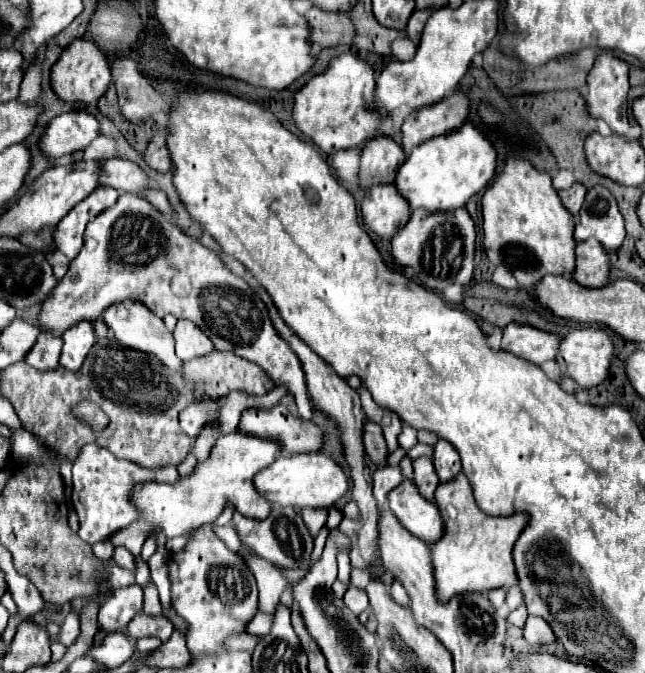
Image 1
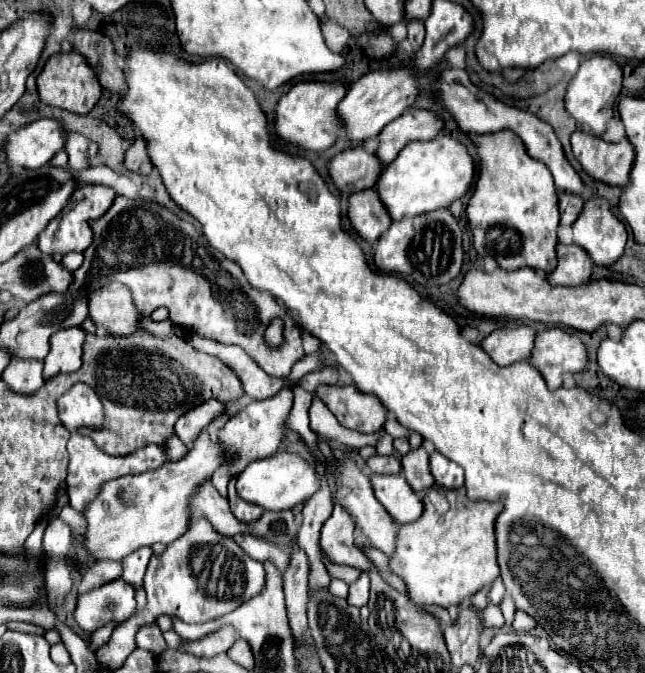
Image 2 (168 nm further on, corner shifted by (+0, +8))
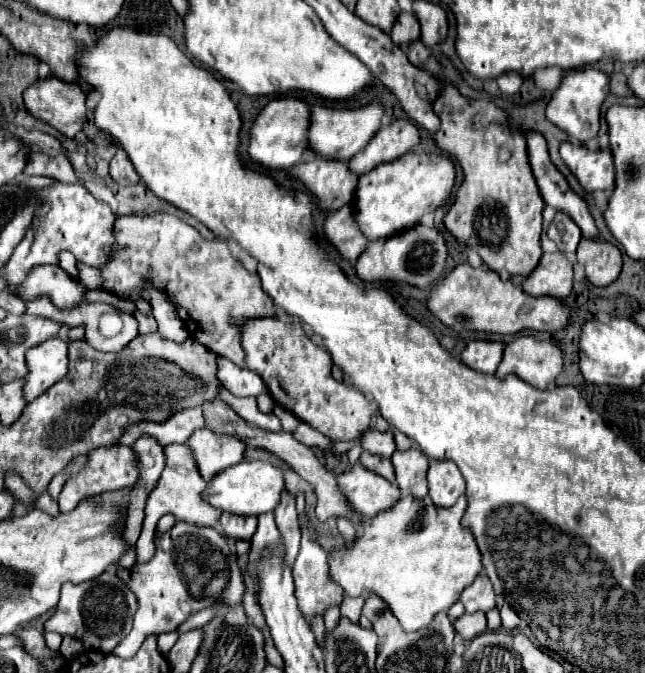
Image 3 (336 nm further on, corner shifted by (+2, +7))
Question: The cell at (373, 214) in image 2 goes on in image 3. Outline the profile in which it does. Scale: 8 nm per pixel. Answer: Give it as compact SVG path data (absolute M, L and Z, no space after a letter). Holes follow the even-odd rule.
M350 204L326 216L326 222L322 226L322 236L348 262L356 262L356 258L360 256L360 252L364 252L368 244L368 240L360 236L360 230L352 226L352 206Z

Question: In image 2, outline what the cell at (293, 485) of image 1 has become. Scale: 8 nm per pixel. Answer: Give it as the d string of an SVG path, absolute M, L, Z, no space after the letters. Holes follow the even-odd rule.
M278 451L278 455L250 463L238 475L236 489L238 489L238 495L250 503L256 503L270 511L282 511L282 509L292 509L294 505L308 501L320 489L320 475L316 467L304 461L300 455Z

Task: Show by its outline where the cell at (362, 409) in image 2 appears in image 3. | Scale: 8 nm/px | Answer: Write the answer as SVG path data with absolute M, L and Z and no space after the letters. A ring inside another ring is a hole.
M264 316L242 324L242 348L246 352L244 368L254 370L264 380L276 404L296 418L316 428L330 440L356 440L358 432L370 428L376 404L360 390L332 378L332 358L326 348L316 346L294 316Z

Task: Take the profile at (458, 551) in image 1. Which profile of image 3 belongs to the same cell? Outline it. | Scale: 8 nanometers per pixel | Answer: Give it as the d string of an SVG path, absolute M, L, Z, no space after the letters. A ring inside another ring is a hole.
M402 494L402 498L392 508L376 514L370 520L362 520L362 536L356 536L352 544L330 552L330 580L342 586L344 596L360 596L368 592L382 598L392 610L392 614L398 618L404 632L426 628L432 618L438 612L448 610L460 598L460 592L468 584L472 584L476 574L482 572L480 552L474 542L474 536L460 526L464 510L466 496L462 496L452 508L436 508L430 500L412 500L412 496Z

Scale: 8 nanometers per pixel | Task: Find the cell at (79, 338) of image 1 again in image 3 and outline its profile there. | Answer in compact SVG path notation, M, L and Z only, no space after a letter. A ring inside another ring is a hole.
M50 338L26 352L28 374L24 376L24 402L30 404L68 372L68 340Z

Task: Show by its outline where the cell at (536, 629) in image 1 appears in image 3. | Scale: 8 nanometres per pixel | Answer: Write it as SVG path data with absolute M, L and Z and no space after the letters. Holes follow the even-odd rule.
M508 604L500 606L500 618L502 618L502 628L506 628L506 630L514 630L516 626L520 626L518 614Z

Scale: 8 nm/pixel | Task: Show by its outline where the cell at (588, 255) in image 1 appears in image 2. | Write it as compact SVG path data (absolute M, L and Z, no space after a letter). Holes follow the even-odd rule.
M559 226L558 231L558 267L548 275L554 285L582 285L590 281L594 263L590 255L570 242L571 226Z

